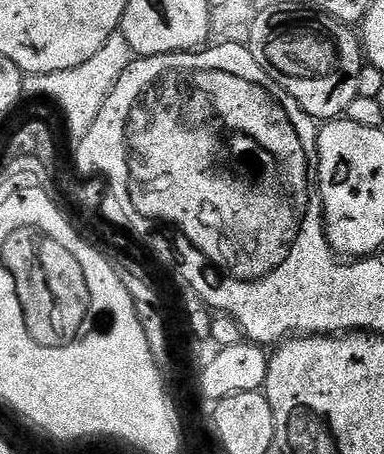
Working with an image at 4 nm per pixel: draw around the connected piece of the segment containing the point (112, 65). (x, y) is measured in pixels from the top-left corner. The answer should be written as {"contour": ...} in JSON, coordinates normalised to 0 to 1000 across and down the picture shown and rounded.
{"contour":[[[315,70],[289,77],[227,139],[206,139],[206,148],[185,148],[174,156],[143,156],[141,161],[81,161],[63,172],[60,187],[68,198],[99,205],[107,214],[130,214],[148,222],[154,238],[169,247],[169,267],[180,273],[180,293],[190,300],[193,313],[216,306],[227,289],[237,289],[237,271],[247,271],[247,253],[268,244],[268,227],[279,227],[279,209],[310,183],[310,165],[331,156],[331,148],[352,130],[352,119],[341,112],[341,95],[320,86]]]}

